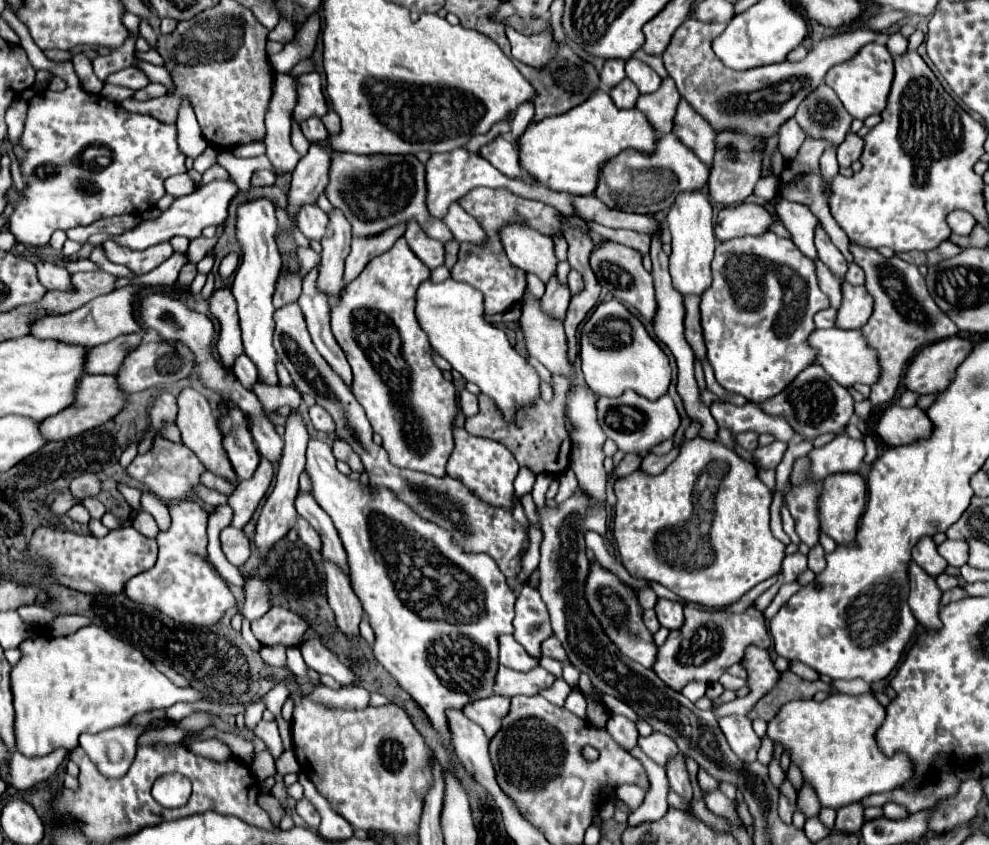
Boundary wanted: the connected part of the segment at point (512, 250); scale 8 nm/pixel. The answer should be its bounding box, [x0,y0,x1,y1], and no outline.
[500,223,556,283]

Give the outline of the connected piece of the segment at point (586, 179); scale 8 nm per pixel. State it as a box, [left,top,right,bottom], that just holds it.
[520,89,658,195]

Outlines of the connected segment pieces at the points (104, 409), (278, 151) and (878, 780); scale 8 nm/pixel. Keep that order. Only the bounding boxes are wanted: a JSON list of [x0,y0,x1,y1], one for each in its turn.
[[40,375,126,441],[266,73,302,177],[768,691,916,809]]

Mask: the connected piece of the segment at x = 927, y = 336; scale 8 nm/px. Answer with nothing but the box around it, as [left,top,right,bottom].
[850,241,958,405]

